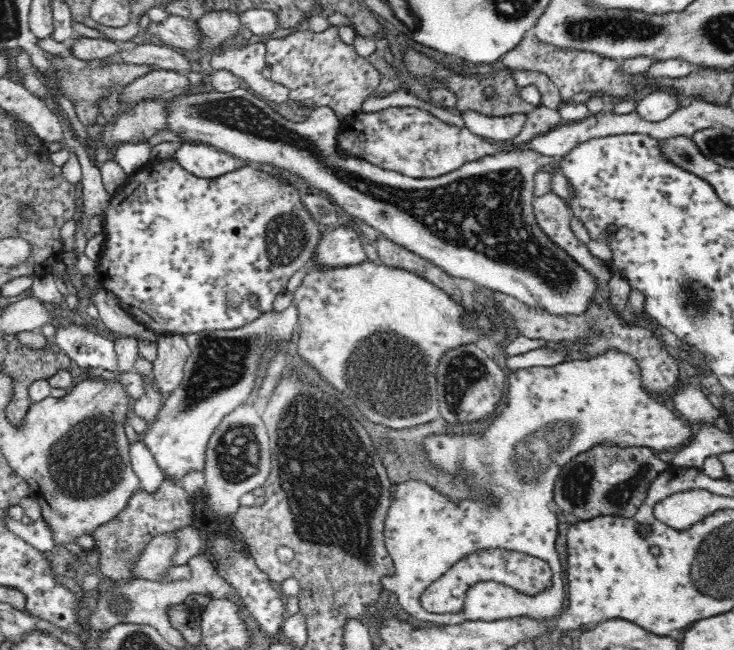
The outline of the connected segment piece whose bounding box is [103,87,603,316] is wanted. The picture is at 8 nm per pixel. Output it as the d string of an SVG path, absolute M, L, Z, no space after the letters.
M243 87L238 88L238 90L234 90L234 92L224 94L220 94L215 91L211 93L186 96L186 93L181 92L180 96L171 103L171 107L169 108L169 117L167 119L164 115L164 111L162 111L162 106L164 105L162 100L146 100L146 102L136 104L134 108L129 108L128 112L124 113L115 125L110 125L105 130L105 133L103 134L103 142L105 142L105 144L118 144L122 141L136 142L137 140L148 139L155 130L165 126L164 123L167 122L169 127L177 133L182 142L186 142L187 140L200 140L200 142L206 142L206 144L210 144L214 148L220 149L225 153L232 154L232 156L236 158L242 158L242 160L247 161L248 164L252 166L257 166L261 162L266 162L271 165L274 164L276 166L286 168L299 176L306 178L312 186L320 188L320 190L324 190L327 194L332 195L336 204L342 206L342 208L344 208L350 216L356 216L359 219L366 221L366 223L368 223L371 227L374 227L376 231L381 232L383 236L390 238L390 241L396 242L396 245L402 246L404 249L410 250L414 254L418 254L421 258L434 262L435 265L438 265L439 268L444 269L447 274L450 274L450 277L472 280L478 285L478 287L486 287L491 291L506 294L516 300L519 300L520 302L523 302L530 308L537 308L538 310L543 310L548 314L553 314L554 316L578 316L586 314L586 310L588 310L594 302L601 300L601 296L603 294L599 287L599 279L592 273L592 271L588 271L584 265L576 261L574 257L570 257L570 254L568 254L564 248L558 247L558 244L555 244L552 240L550 240L548 234L543 232L542 228L538 225L536 216L534 215L534 173L539 170L538 168L540 168L540 166L547 164L548 162L558 162L558 158L553 157L552 159L552 157L544 156L538 153L538 151L532 149L532 147L529 149L528 147L514 147L512 149L506 149L505 151L495 152L494 154L487 154L485 157L479 158L477 161L467 162L465 165L458 168L458 170L453 170L448 174L443 174L442 176L436 178L410 178L404 176L403 174L394 172L393 170L384 170L383 168L380 168L367 160L361 159L360 157L349 156L348 158L340 158L337 155L337 152L335 152L334 147L336 146L341 123L336 118L334 111L327 108L327 106L314 108L311 115L305 121L296 123L282 117L280 113L274 111L265 101L258 99L256 96L246 91Z

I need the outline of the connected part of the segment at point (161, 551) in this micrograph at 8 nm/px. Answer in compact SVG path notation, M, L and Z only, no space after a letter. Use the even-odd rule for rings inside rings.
M173 534L156 535L131 560L131 576L134 579L159 580L166 567L171 567L171 556L175 551Z

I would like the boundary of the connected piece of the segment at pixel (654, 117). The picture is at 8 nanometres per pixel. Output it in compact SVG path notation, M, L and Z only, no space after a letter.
M668 90L653 91L641 100L636 101L633 111L646 122L660 122L678 109L675 95Z

